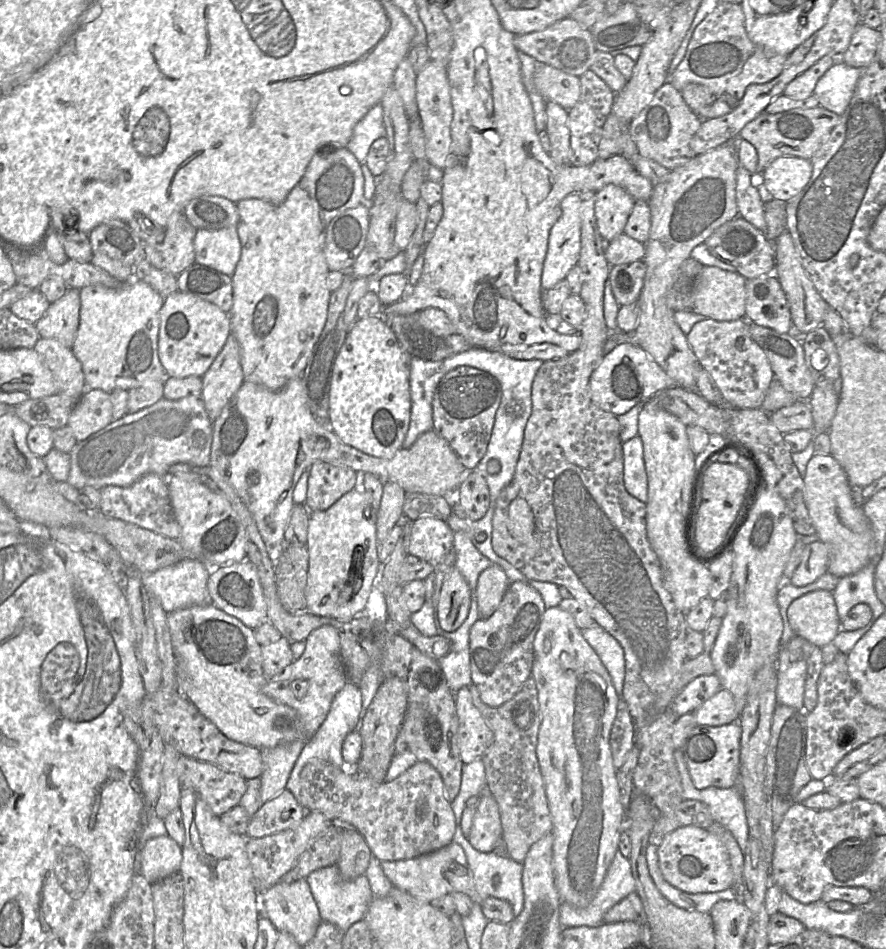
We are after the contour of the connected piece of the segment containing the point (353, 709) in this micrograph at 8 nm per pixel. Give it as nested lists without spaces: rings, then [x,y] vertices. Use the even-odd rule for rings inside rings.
[[[348,681],[345,686],[335,694],[329,712],[316,732],[316,734],[307,741],[298,759],[296,760],[285,790],[292,793],[297,801],[300,801],[300,774],[302,769],[309,763],[327,763],[339,767],[344,765],[342,758],[342,744],[345,737],[357,729],[359,716],[362,710],[362,695],[357,684]]]

